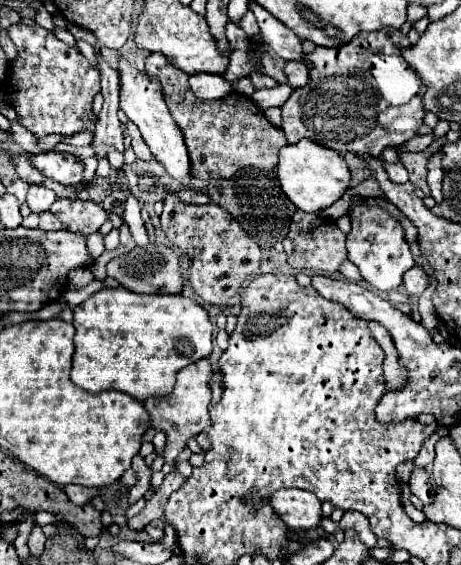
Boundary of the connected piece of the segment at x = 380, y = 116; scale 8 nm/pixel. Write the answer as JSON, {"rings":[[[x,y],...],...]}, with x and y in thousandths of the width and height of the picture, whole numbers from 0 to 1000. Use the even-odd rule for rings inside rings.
{"rings":[[[826,51],[813,58],[783,55],[766,65],[761,76],[731,87],[688,83],[679,94],[662,97],[670,112],[670,147],[662,154],[636,158],[631,172],[610,189],[610,228],[618,232],[623,250],[644,253],[666,242],[740,271],[761,267],[822,278],[835,260],[861,260],[874,250],[900,242],[922,207],[922,186],[913,179],[922,154],[913,154],[913,161],[887,182],[852,189],[826,175],[813,154],[813,140],[800,126],[800,94],[826,90],[839,76],[844,83],[866,83],[866,90],[887,83],[887,73],[870,55]],[[787,253],[805,257],[805,264],[783,264]]]}

